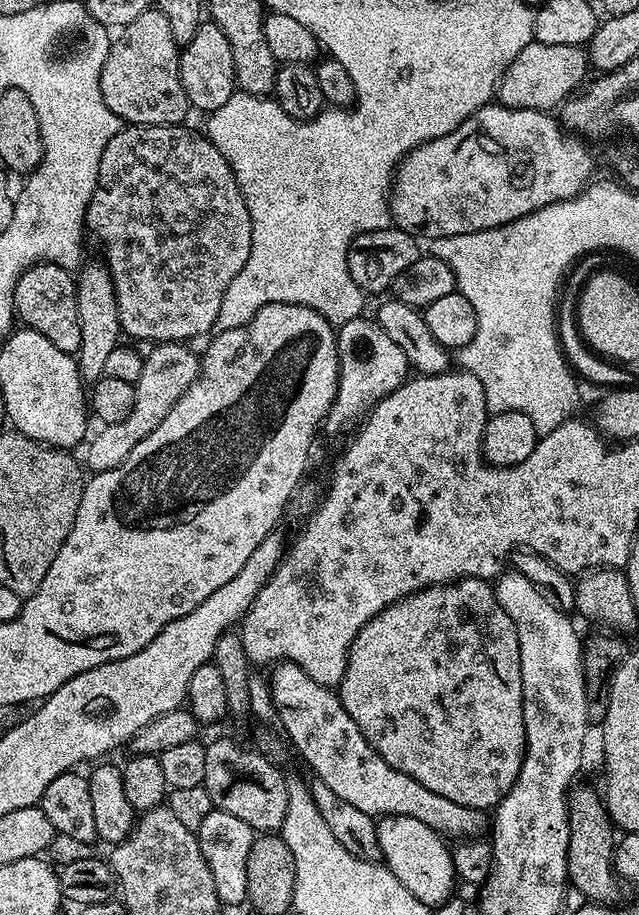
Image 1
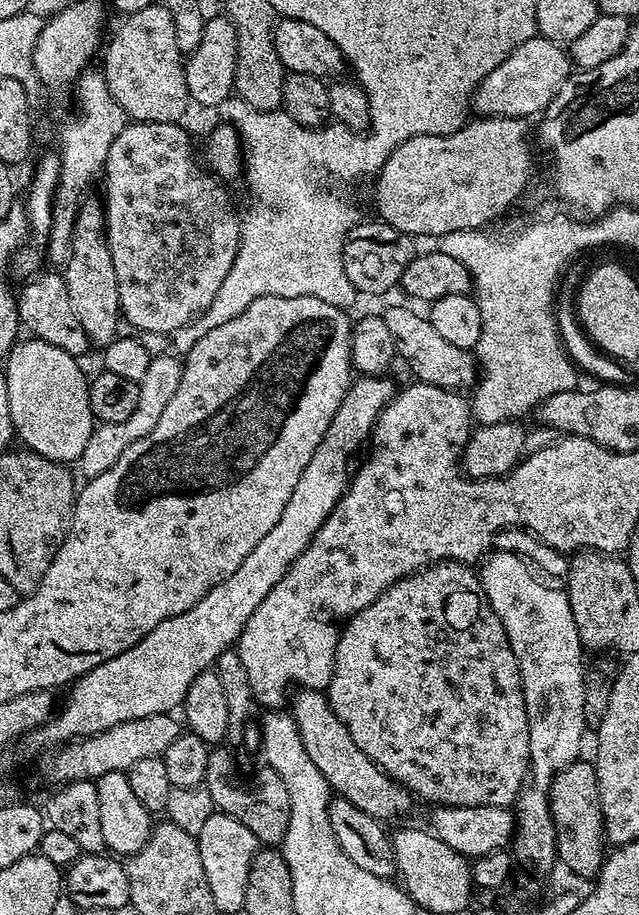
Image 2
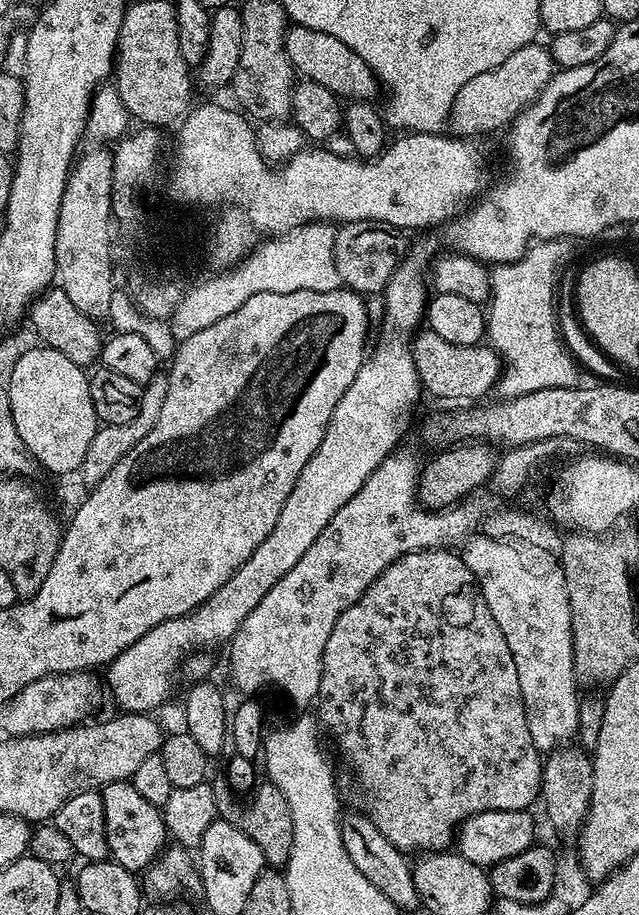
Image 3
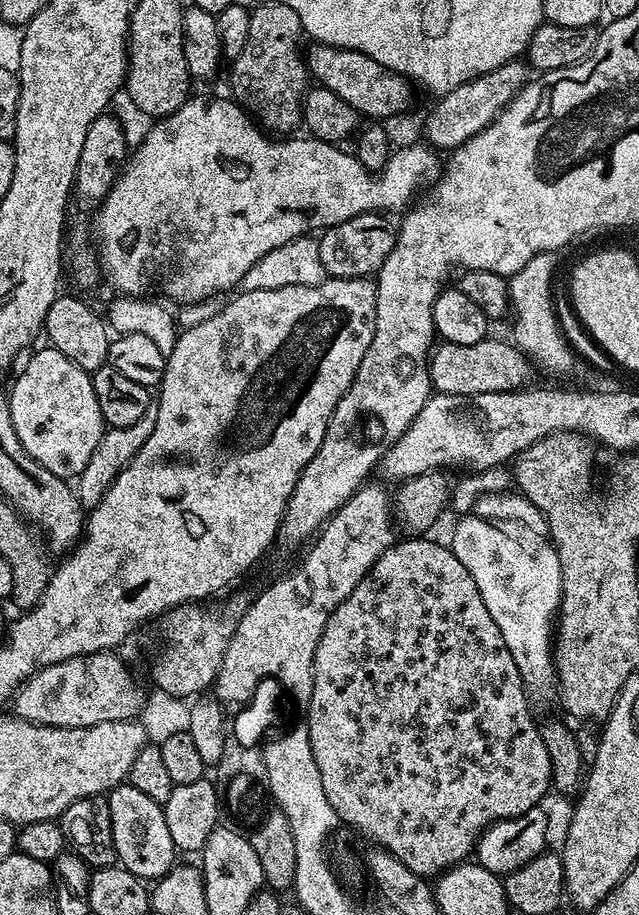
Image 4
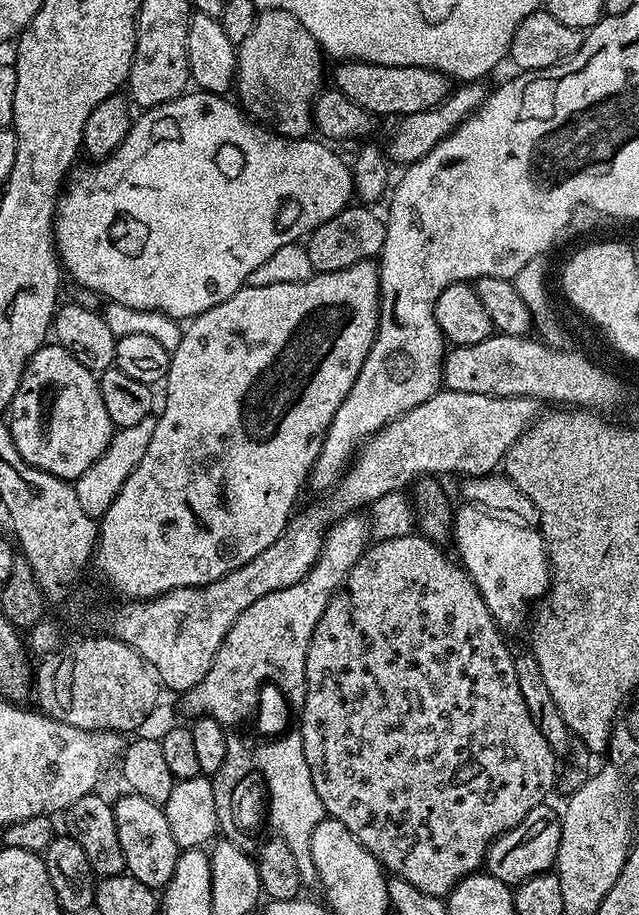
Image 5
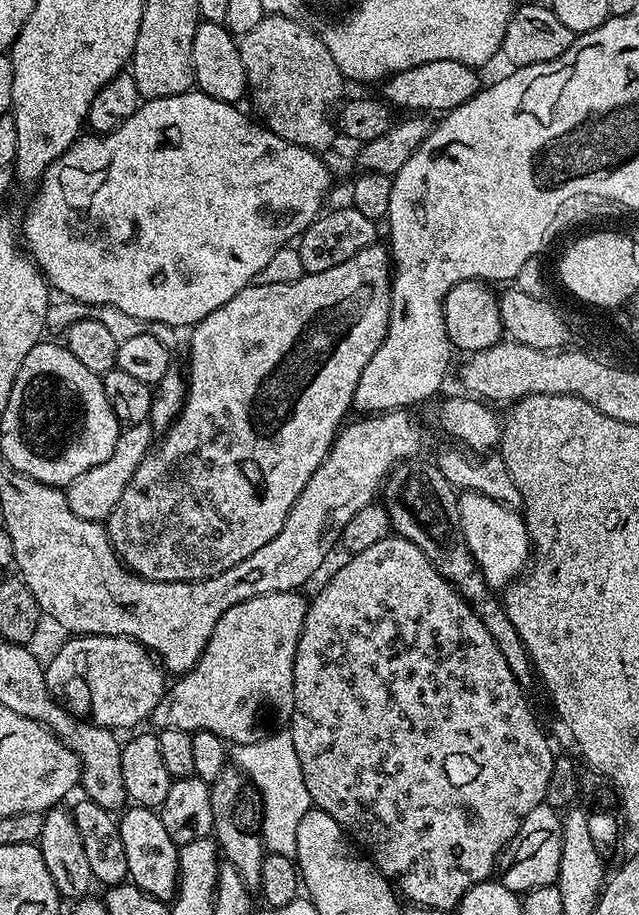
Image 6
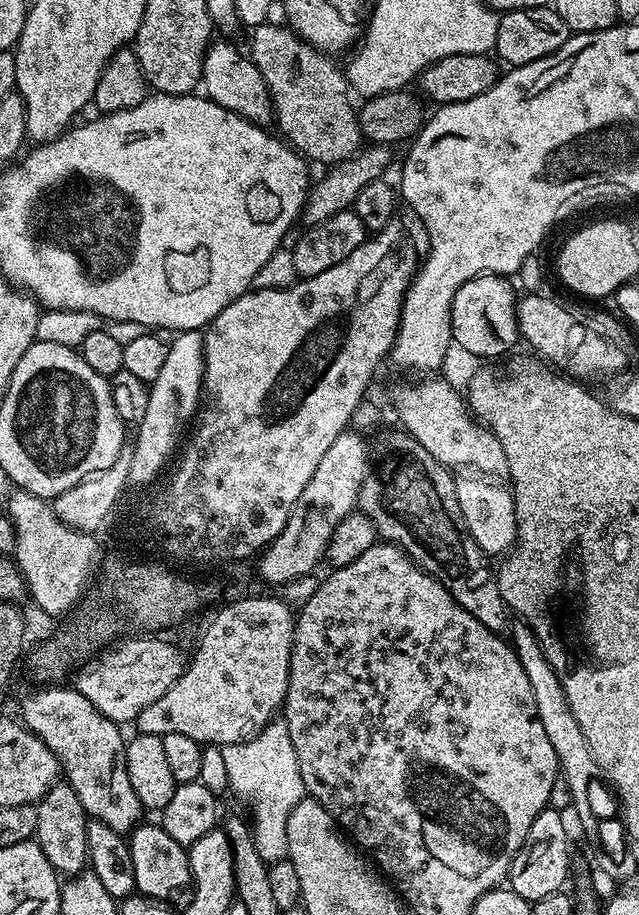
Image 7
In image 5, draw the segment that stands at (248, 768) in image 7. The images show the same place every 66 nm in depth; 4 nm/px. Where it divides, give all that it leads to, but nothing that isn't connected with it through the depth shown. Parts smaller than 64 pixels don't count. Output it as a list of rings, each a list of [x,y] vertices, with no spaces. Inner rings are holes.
[[[288,730],[283,735],[269,739],[259,749],[255,749],[255,767],[268,786],[268,816],[270,824],[277,828],[279,839],[290,846],[294,858],[302,862],[310,861],[310,834],[326,818],[322,798],[314,790],[310,778],[310,766],[306,766],[306,754],[302,750],[299,731]]]

